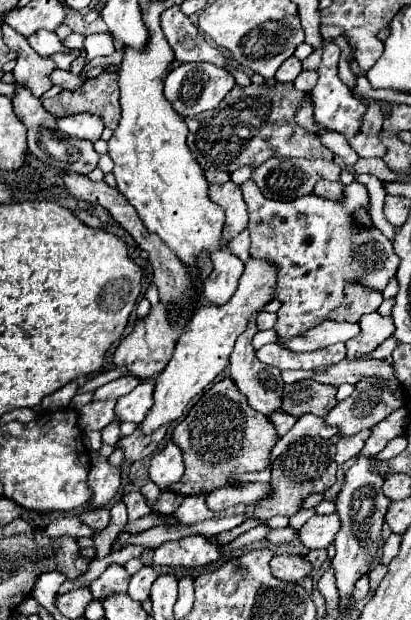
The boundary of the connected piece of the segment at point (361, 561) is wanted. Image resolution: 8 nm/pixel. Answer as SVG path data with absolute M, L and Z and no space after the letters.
M358 456L356 462L346 470L344 486L336 498L336 514L340 516L340 532L334 538L336 556L332 560L332 568L336 572L336 586L340 592L340 602L348 602L350 592L354 588L354 582L368 572L372 562L378 562L380 558L380 530L384 524L384 514L390 506L390 500L382 492L384 476L376 474L372 470L374 466L372 456Z

